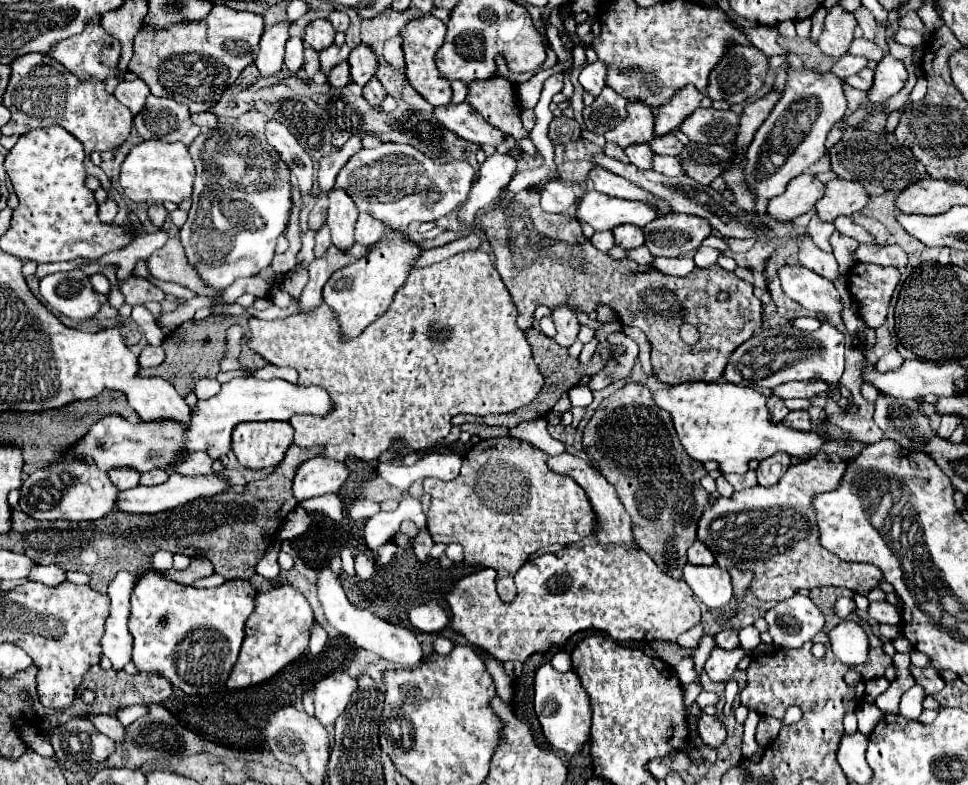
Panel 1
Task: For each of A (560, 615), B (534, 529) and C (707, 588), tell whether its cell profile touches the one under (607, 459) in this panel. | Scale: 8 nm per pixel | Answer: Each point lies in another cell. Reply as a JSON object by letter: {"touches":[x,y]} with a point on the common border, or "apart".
{"A":{"touches":[658,566]},"B":"apart","C":{"touches":[682,569]}}

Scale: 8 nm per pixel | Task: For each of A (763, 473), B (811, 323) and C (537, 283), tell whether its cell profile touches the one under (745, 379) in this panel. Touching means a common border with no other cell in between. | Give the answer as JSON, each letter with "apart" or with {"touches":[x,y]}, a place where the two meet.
{"A":"apart","B":{"touches":[806,330]},"C":{"touches":[736,348]}}

